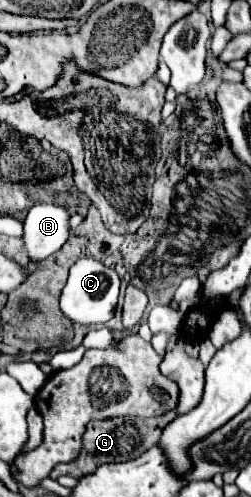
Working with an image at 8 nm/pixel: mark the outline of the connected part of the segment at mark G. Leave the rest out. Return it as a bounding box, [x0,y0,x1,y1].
[50,411,176,479]

